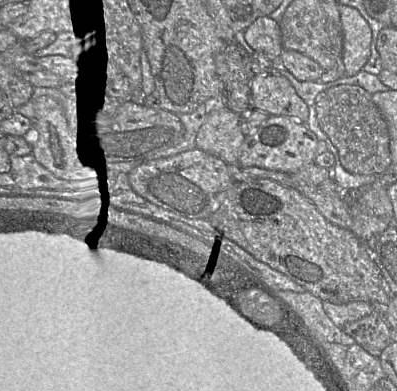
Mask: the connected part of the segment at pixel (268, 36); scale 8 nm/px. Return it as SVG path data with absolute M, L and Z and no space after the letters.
M270 16L260 17L244 31L244 38L255 50L278 59L283 51L279 23Z

